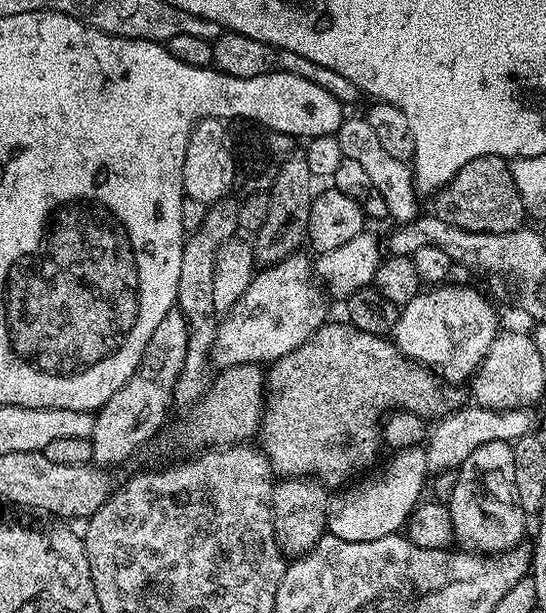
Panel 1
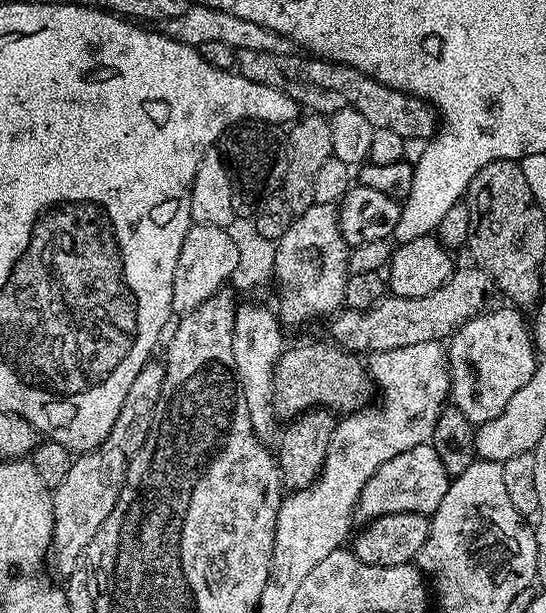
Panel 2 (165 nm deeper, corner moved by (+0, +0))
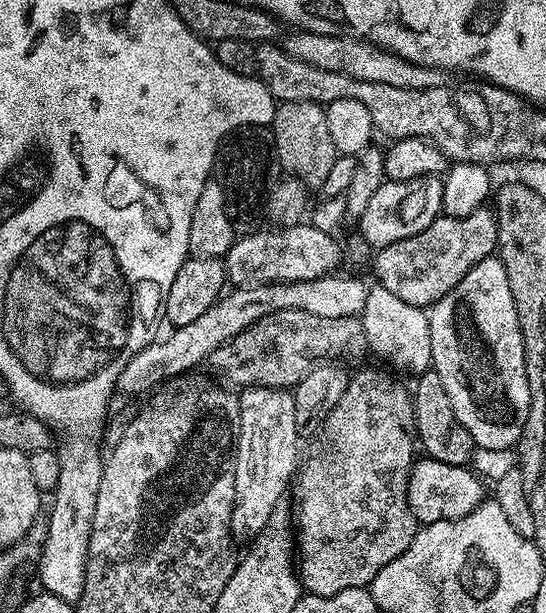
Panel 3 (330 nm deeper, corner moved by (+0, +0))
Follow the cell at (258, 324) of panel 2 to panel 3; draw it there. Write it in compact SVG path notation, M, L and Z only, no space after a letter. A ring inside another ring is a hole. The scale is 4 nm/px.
M253 386L243 389L239 396L240 428L238 424L238 435L234 440L234 498L236 504L232 507L232 535L236 538L240 536L255 538L263 532L272 513L277 511L279 504L276 503L283 498L287 488L289 491L298 471L298 456L296 460L298 429L294 422L294 398L291 391L283 388Z

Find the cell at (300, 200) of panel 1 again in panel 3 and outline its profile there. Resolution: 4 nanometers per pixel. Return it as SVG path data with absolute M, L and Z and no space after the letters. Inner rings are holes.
M286 100L277 107L270 125L281 169L289 177L301 180L309 190L323 189L338 155L330 130L326 127L324 109L323 104Z

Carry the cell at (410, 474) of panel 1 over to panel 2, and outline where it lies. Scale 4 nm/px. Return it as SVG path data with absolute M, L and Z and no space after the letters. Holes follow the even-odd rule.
M431 443L414 446L414 450L402 450L402 454L394 454L388 462L382 462L366 486L362 486L362 494L356 503L355 515L367 522L386 514L402 514L403 512L419 512L421 516L431 517L438 510L442 498L446 498L446 490L450 477L446 474L446 466L442 466L438 454Z

